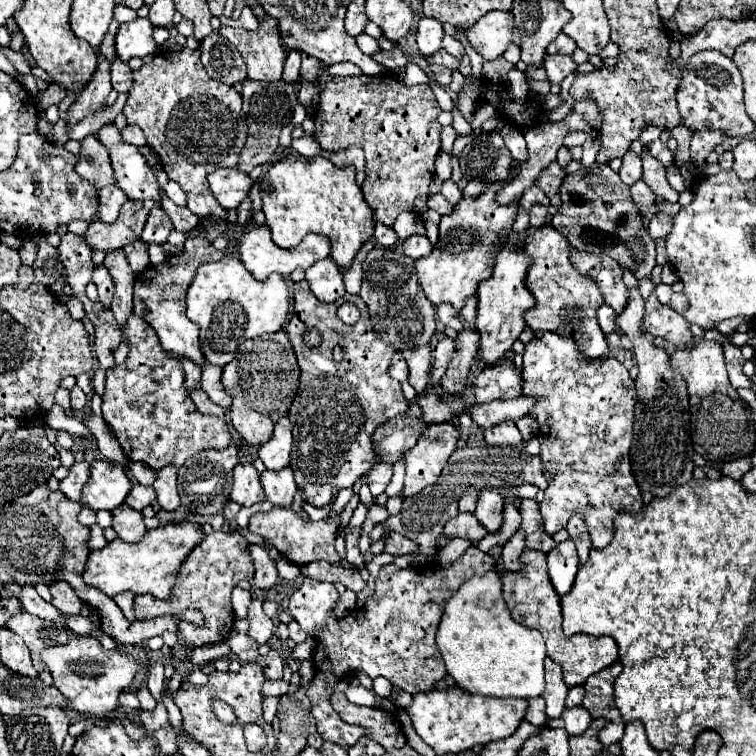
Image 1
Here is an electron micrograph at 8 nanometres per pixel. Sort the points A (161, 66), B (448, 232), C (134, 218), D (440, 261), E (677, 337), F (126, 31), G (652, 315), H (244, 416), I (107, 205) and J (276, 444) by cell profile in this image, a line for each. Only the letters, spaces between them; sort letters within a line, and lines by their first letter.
A
B D
C
E G
F
H
I
J

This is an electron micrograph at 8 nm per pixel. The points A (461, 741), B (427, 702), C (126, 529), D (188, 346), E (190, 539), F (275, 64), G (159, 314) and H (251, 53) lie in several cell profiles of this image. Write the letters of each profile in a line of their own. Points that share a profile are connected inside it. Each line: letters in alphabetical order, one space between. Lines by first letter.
A B
C
D G
E
F H

